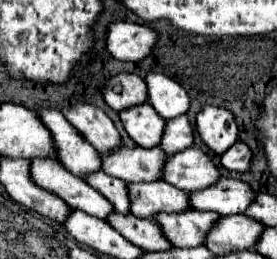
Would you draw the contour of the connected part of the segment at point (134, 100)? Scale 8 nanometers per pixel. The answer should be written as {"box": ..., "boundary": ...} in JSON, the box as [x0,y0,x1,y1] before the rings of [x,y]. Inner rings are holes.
{"box":[104,74,146,112],"boundary":[[[138,74],[112,76],[104,88],[104,100],[116,112],[144,104],[146,102],[146,80]]]}

